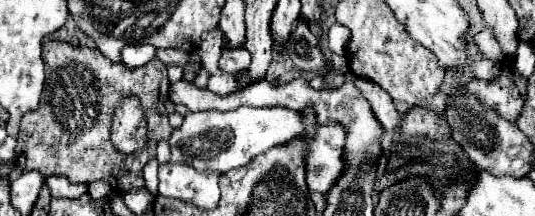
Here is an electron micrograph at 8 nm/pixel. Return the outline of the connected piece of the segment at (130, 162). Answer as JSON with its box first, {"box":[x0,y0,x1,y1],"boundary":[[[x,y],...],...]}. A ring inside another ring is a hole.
{"box":[19,41,171,193],"boundary":[[[45,41],[43,43],[43,61],[45,61],[45,89],[41,95],[41,105],[33,113],[25,113],[21,119],[21,129],[19,129],[19,141],[23,143],[23,155],[25,155],[25,165],[23,171],[39,171],[43,177],[49,175],[65,175],[69,177],[71,183],[93,183],[93,181],[107,181],[113,191],[117,193],[127,193],[131,189],[143,187],[143,167],[147,161],[155,159],[155,147],[159,141],[169,141],[171,137],[171,125],[169,117],[165,111],[165,103],[169,99],[169,79],[167,79],[167,67],[157,59],[149,61],[143,67],[127,67],[123,63],[111,63],[101,55],[97,49],[87,49],[87,47],[73,47],[69,43],[61,41]],[[57,73],[69,73],[69,79],[63,79],[63,93],[57,93]],[[135,95],[141,99],[141,108],[147,121],[149,121],[149,133],[151,141],[145,148],[133,155],[121,155],[109,141],[109,131],[111,131],[111,115],[117,103],[127,97]]]}

